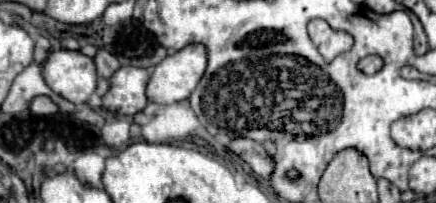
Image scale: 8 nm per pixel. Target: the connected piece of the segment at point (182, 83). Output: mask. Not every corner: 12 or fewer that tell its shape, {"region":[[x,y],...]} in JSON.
{"region":[[205,45],[167,55],[151,73],[147,97],[187,99],[203,77]]}

